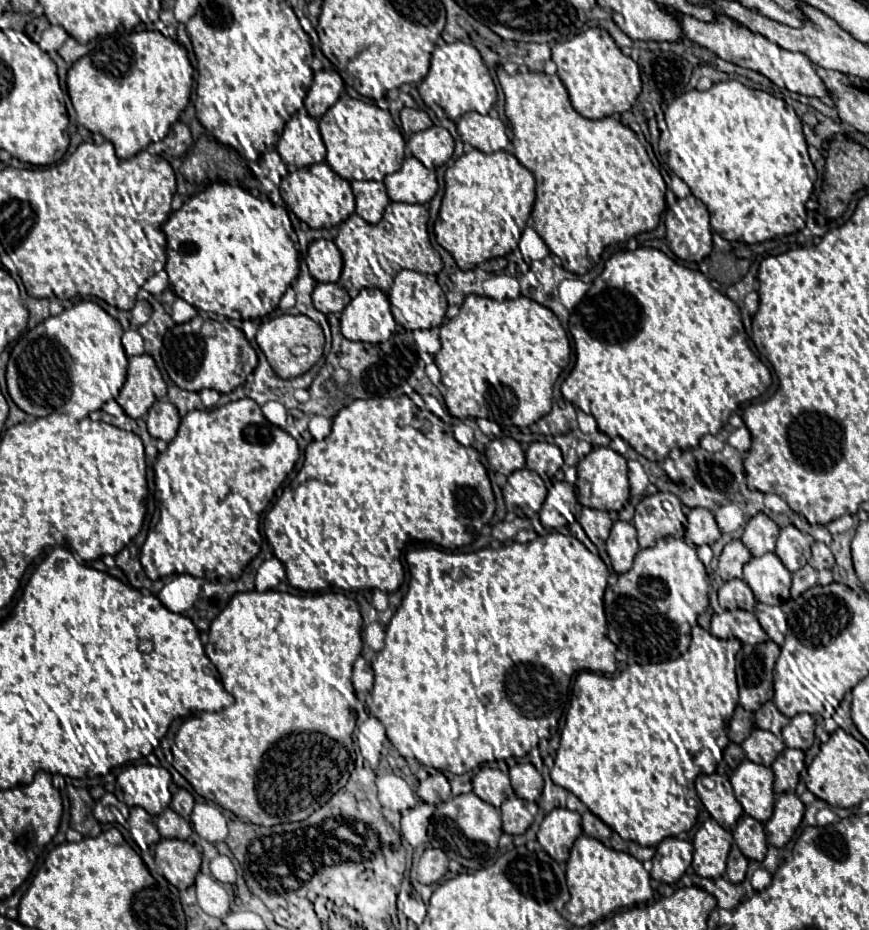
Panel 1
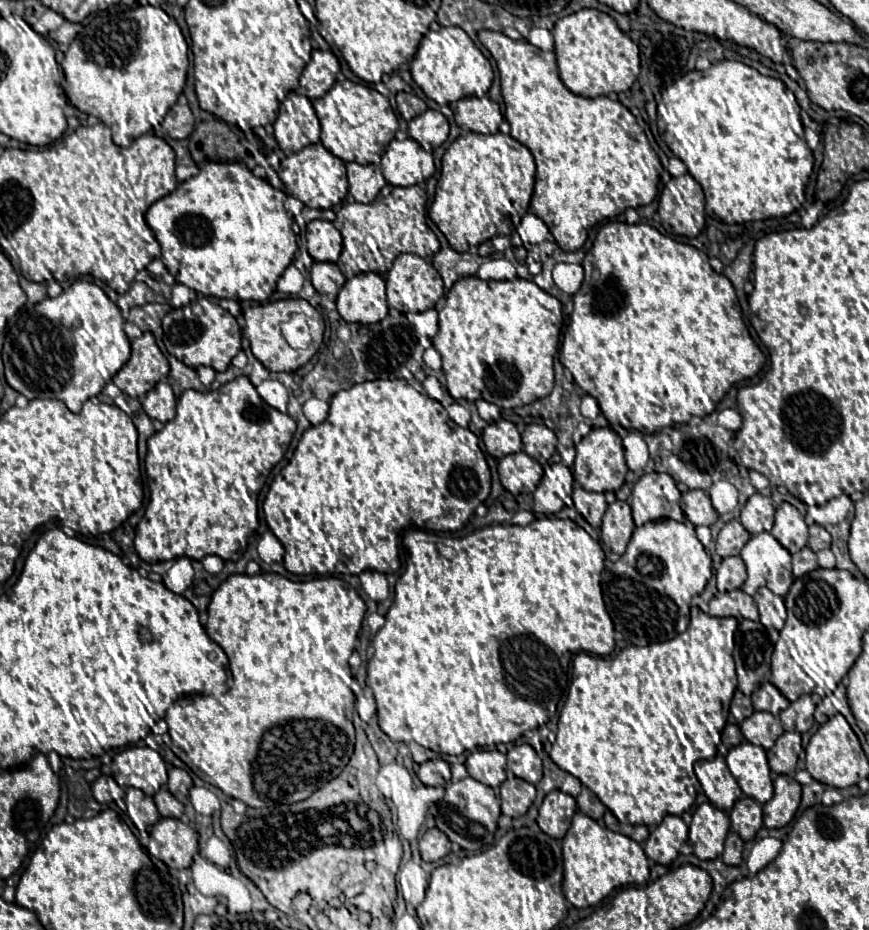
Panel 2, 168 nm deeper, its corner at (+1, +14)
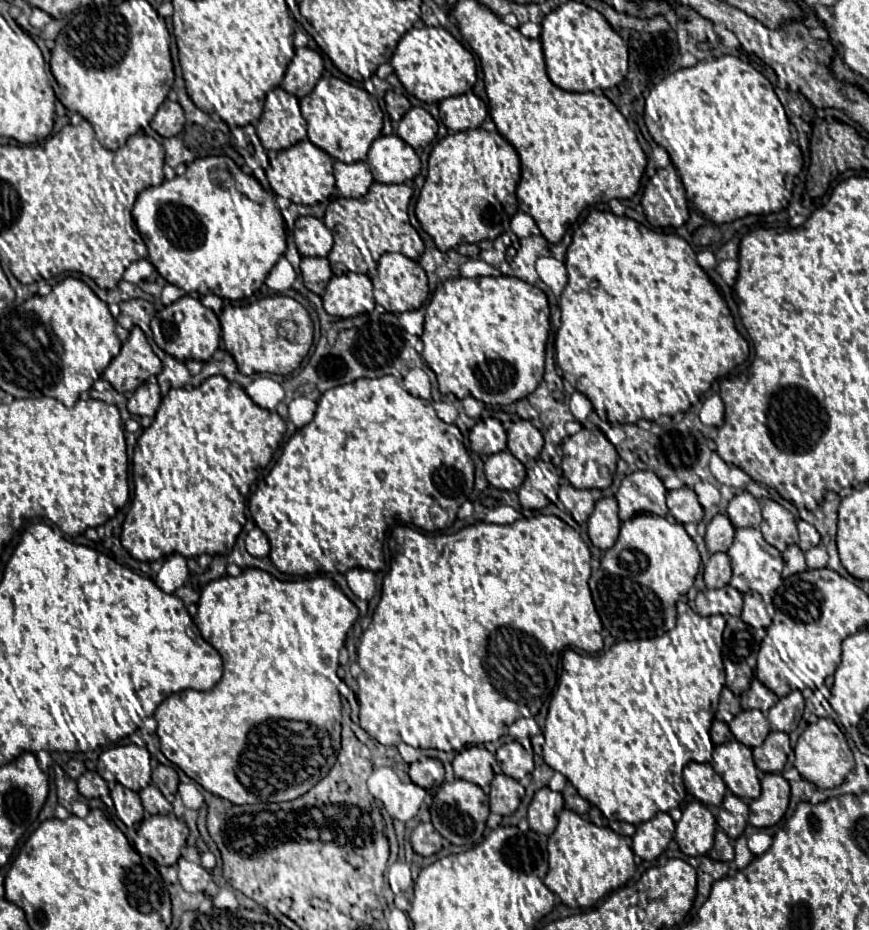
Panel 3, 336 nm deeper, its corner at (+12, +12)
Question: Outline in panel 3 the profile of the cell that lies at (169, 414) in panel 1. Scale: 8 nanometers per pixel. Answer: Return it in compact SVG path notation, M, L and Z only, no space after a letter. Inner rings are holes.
M149 378L147 382L143 382L143 386L139 386L131 400L127 402L127 410L131 414L137 414L137 416L149 416L153 418L159 410L159 404L161 404L161 392L159 392L159 384L155 378Z

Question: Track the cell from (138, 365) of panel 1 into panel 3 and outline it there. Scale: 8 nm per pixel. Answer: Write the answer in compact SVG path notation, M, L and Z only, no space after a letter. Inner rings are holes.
M133 328L129 338L123 342L117 358L111 360L103 378L119 392L129 394L139 388L149 376L157 376L161 360L151 350L143 330Z

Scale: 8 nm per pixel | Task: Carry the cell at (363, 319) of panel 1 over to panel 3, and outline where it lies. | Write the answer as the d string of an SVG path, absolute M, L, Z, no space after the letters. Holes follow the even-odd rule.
M347 272L333 276L323 292L325 312L337 318L353 318L359 314L373 312L373 284L365 274Z

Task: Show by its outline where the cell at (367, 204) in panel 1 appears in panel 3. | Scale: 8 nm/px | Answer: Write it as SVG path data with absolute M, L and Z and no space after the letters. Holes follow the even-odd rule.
M335 162L335 180L341 196L345 198L361 198L367 194L369 186L373 184L373 174L365 162Z

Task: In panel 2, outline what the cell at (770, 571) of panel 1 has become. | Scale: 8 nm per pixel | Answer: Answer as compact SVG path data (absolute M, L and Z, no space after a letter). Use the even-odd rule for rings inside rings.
M770 532L750 536L740 556L748 570L748 578L742 584L746 594L752 596L758 588L766 586L774 594L786 596L792 584L792 556Z

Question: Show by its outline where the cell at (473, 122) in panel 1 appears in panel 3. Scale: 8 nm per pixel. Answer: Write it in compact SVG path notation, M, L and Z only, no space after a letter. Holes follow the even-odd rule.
M475 94L447 98L439 104L443 124L453 132L479 128L487 118L487 106Z

